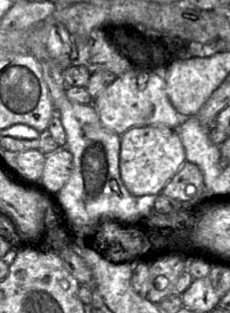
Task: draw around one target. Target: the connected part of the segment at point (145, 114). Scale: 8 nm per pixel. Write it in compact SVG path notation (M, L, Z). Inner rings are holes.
M130 69L111 83L95 99L92 100L101 124L118 135L135 127L153 124L164 124L177 129L188 118L176 111L167 93L163 70L139 71Z

